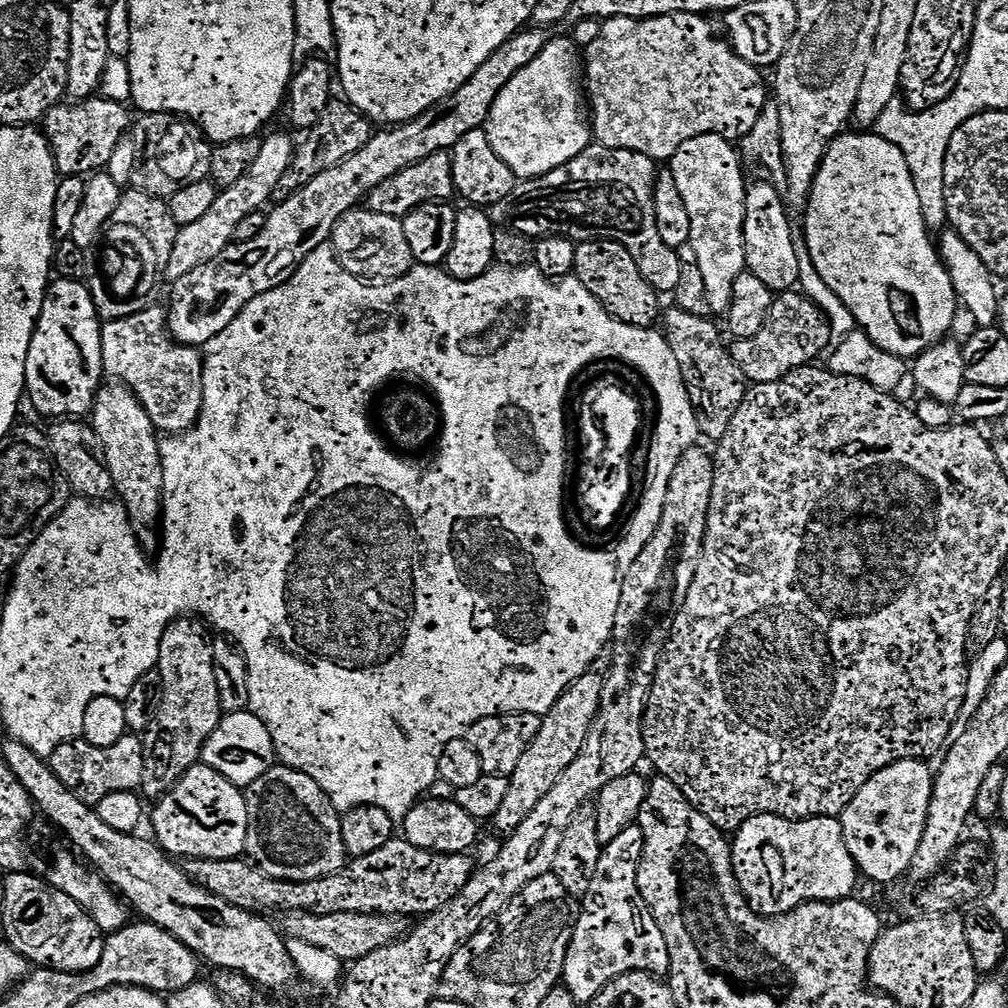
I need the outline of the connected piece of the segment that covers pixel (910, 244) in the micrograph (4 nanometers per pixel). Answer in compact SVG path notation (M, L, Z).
M840 134L828 145L823 160L820 161L820 169L816 171L816 179L812 183L808 200L808 213L804 216L804 244L808 247L808 256L812 259L811 267L817 275L824 280L826 286L844 304L845 309L864 327L864 332L869 336L871 343L890 355L901 358L917 358L929 348L939 345L952 328L956 320L956 308L958 310L958 299L955 289L952 286L951 278L948 276L948 269L941 263L938 256L932 260L932 253L928 252L929 244L924 244L930 237L930 232L920 232L920 199L918 190L912 182L912 176L908 170L908 164L904 156L890 142L884 141L882 137L875 134L858 134L862 136L846 136Z

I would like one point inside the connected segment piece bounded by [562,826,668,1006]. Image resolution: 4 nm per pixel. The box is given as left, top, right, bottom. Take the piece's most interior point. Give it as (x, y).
(612, 904)

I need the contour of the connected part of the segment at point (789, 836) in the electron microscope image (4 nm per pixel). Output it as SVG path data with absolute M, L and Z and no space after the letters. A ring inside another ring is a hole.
M751 816L735 833L736 841L733 839L730 844L732 853L732 867L734 869L735 883L740 883L750 895L756 896L757 904L755 911L760 914L779 916L782 912L789 912L797 908L799 904L808 904L811 900L823 900L831 902L833 900L846 900L853 895L852 884L848 880L836 880L840 876L840 871L844 867L849 867L850 857L844 848L844 836L840 832L840 821L834 816L815 816L809 820L787 820L781 816Z

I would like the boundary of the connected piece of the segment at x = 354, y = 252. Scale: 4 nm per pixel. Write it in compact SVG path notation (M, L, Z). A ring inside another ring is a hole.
M367 210L348 212L336 223L330 247L336 253L340 265L351 276L365 282L397 280L414 266L414 257L410 250L410 242L406 238L403 219L387 214L376 214Z

